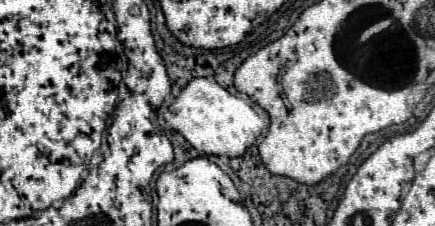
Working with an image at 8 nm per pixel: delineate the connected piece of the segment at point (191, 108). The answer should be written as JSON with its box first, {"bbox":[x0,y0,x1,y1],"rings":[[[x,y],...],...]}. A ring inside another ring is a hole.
{"bbox":[164,78,264,158],"rings":[[[192,78],[176,96],[176,100],[166,108],[164,112],[164,120],[166,124],[180,132],[196,150],[204,152],[204,154],[214,154],[214,156],[222,156],[226,154],[228,158],[236,158],[242,156],[246,152],[248,146],[254,144],[254,140],[260,136],[262,128],[264,128],[264,120],[254,112],[254,108],[244,102],[242,98],[230,94],[226,88],[222,88],[214,78]]]}

